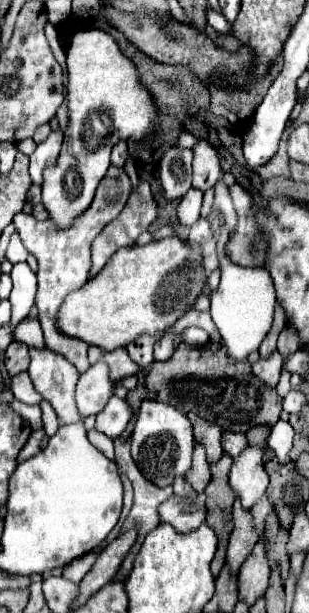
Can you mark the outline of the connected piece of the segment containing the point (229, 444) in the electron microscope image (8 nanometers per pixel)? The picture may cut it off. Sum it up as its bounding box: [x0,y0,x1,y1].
[223,433,247,459]

